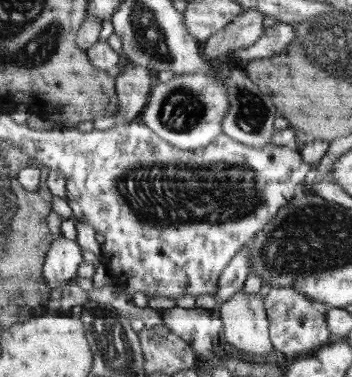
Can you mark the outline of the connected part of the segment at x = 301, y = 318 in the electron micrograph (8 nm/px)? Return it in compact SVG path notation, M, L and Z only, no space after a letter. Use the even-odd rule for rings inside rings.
M275 288L264 297L269 319L271 342L279 352L286 355L319 351L332 340L331 329L327 325L329 308L325 303L311 299L295 288Z

